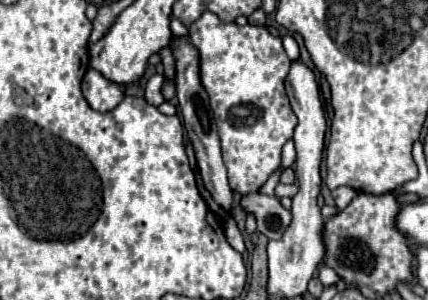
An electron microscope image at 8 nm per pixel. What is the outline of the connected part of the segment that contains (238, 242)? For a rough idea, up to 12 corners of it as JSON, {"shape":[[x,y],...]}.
{"shape":[[233,218],[225,222],[225,236],[237,252],[245,252],[243,234]]}

